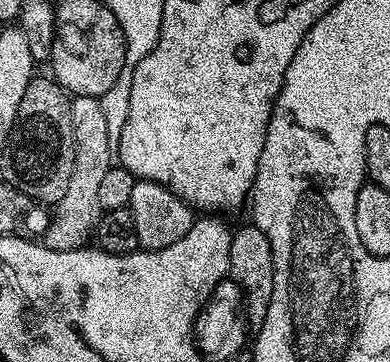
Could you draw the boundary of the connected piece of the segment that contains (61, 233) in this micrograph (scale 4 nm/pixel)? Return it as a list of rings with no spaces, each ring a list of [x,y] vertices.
[[[73,97],[70,101],[70,124],[74,144],[74,172],[70,176],[70,188],[60,202],[55,203],[56,215],[42,237],[43,245],[51,250],[78,250],[89,245],[95,228],[100,223],[101,208],[98,188],[102,176],[114,165],[114,148],[106,129],[99,97]]]

